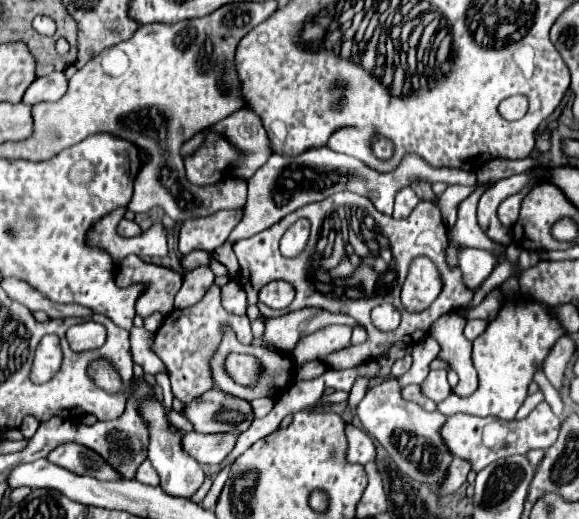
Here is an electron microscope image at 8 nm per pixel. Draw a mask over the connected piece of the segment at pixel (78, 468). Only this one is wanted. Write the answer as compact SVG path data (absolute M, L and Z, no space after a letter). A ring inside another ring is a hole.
M63 444L55 448L55 452L47 456L47 460L75 474L87 474L97 480L121 480L121 474L111 468L109 462L105 462L97 452L79 444Z

